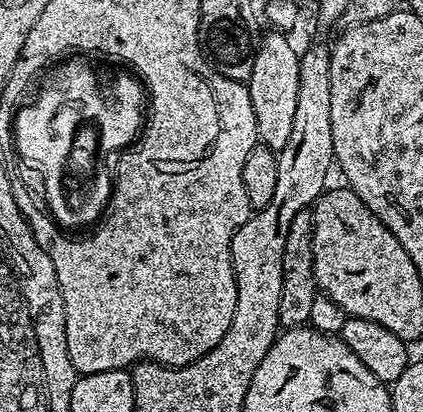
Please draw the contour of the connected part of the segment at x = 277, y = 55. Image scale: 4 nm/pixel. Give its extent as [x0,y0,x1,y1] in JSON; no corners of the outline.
[248,31,300,151]

